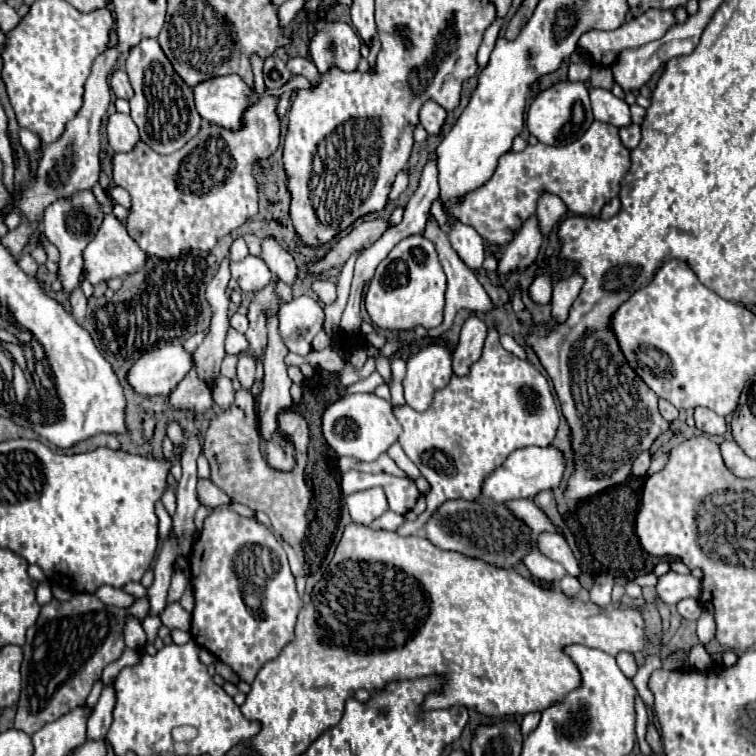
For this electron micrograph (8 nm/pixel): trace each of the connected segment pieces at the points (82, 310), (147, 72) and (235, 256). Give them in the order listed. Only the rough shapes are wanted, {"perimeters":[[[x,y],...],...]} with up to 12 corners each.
{"perimeters":[[[80,287],[70,295],[70,313],[76,321],[86,315],[86,297]],[[156,39],[130,51],[130,115],[156,153],[200,129],[192,89]],[[238,239],[230,247],[230,259],[242,261],[248,255],[244,239]]]}

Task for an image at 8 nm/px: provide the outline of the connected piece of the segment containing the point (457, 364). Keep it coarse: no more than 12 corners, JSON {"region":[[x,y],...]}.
{"region":[[470,317],[452,351],[452,371],[464,377],[478,361],[486,323]]}

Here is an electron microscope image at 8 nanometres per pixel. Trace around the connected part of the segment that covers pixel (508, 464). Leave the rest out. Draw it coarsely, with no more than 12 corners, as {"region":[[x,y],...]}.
{"region":[[554,445],[522,447],[484,481],[484,499],[534,499],[566,471]]}

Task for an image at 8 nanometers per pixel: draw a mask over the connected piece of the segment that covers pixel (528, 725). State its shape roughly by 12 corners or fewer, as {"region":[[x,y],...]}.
{"region":[[532,711],[522,719],[522,735],[526,737],[538,725],[540,713]]}

